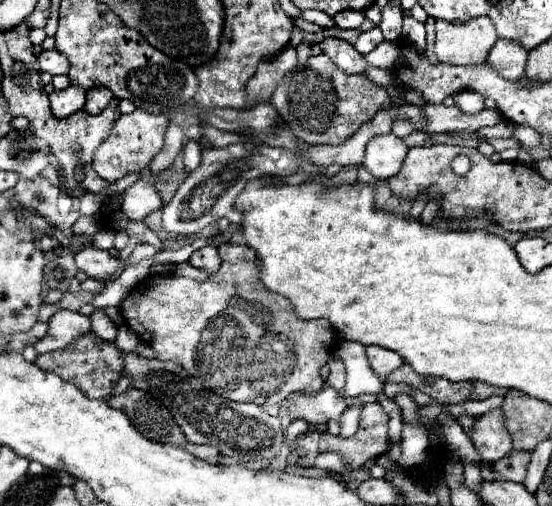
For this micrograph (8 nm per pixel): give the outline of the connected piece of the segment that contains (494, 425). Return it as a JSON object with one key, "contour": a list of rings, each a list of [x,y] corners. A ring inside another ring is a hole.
{"contour":[[[494,408],[474,418],[470,438],[482,460],[500,460],[512,452],[512,436],[506,430],[504,420],[502,408]]]}

